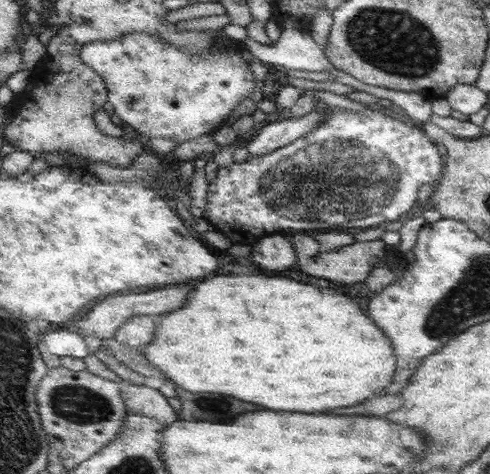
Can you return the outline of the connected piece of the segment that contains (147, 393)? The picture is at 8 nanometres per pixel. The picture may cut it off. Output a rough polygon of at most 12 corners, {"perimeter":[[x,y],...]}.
{"perimeter":[[124,384],[130,412],[166,426],[180,419],[156,388]]}

